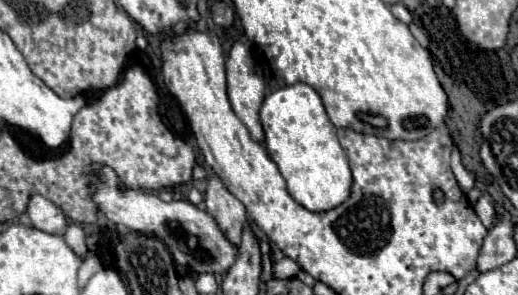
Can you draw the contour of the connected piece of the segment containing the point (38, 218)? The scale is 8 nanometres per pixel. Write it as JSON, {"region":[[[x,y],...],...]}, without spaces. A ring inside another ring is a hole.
{"region":[[[33,194],[29,198],[29,206],[27,206],[27,216],[31,218],[31,224],[43,232],[49,234],[65,234],[67,228],[67,218],[61,212],[61,208],[57,208],[51,200],[43,198],[41,194]]]}

